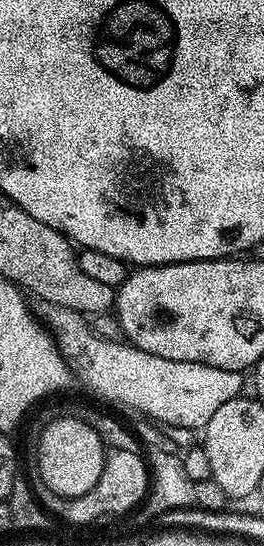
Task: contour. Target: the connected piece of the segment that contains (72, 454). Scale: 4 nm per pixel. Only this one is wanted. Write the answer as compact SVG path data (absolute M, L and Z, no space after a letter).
M61 415L47 428L39 431L38 438L38 476L43 480L45 491L55 492L57 496L79 496L88 494L104 470L107 447L102 444L99 434L74 416Z

